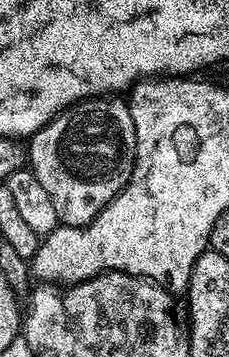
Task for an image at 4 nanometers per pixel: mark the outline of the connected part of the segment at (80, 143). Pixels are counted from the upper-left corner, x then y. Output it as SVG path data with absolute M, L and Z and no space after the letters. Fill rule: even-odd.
M90 98L70 104L27 140L27 164L39 183L51 194L55 214L65 226L84 226L95 219L119 195L133 173L137 157L135 122L131 122L128 103L121 98Z

